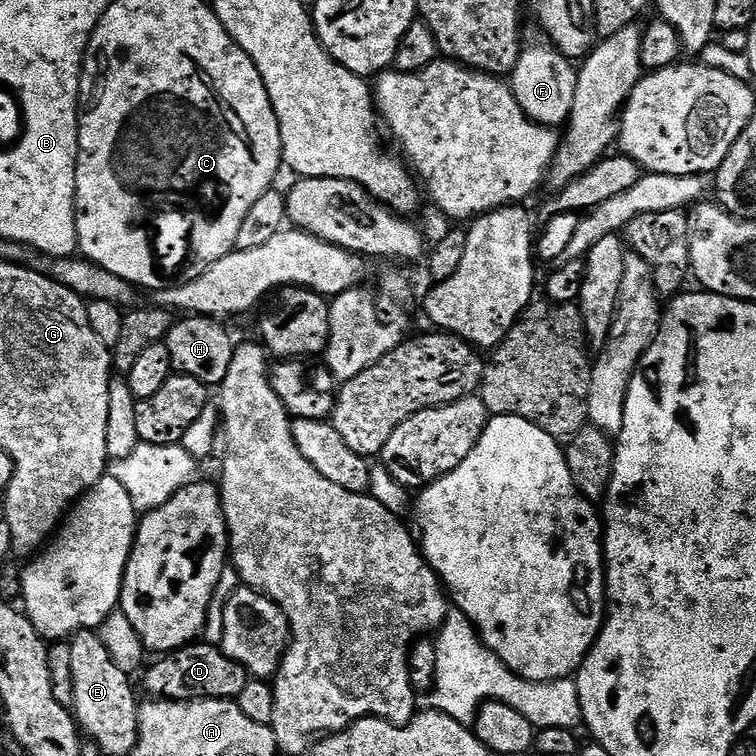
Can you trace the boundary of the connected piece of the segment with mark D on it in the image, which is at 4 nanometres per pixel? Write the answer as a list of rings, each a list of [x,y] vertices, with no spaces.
[[[193,642],[161,655],[157,664],[149,663],[144,676],[144,688],[152,698],[166,700],[198,700],[201,698],[235,698],[246,690],[249,675],[238,662],[234,662],[215,643]]]

